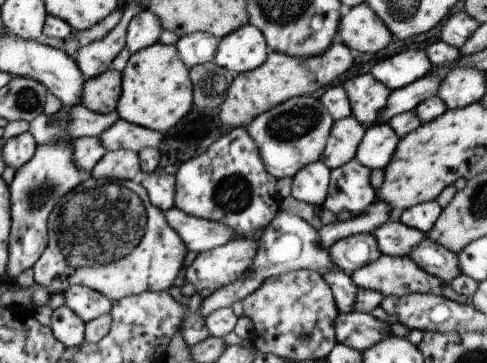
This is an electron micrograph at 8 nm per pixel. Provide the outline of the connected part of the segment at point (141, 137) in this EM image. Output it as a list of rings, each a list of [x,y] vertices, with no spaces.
[[[117,119],[98,139],[106,151],[125,149],[139,152],[142,148],[156,149],[163,134],[150,128],[145,128],[123,119]]]

